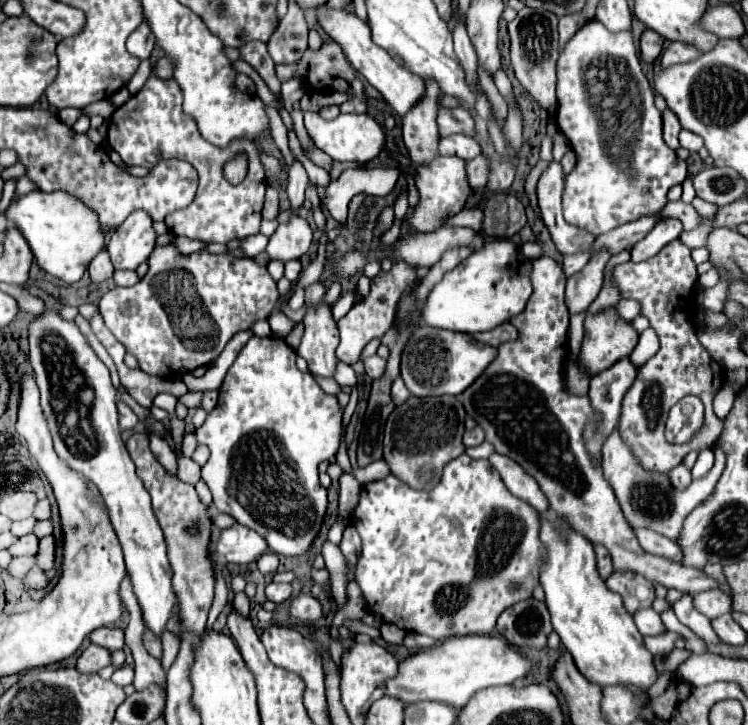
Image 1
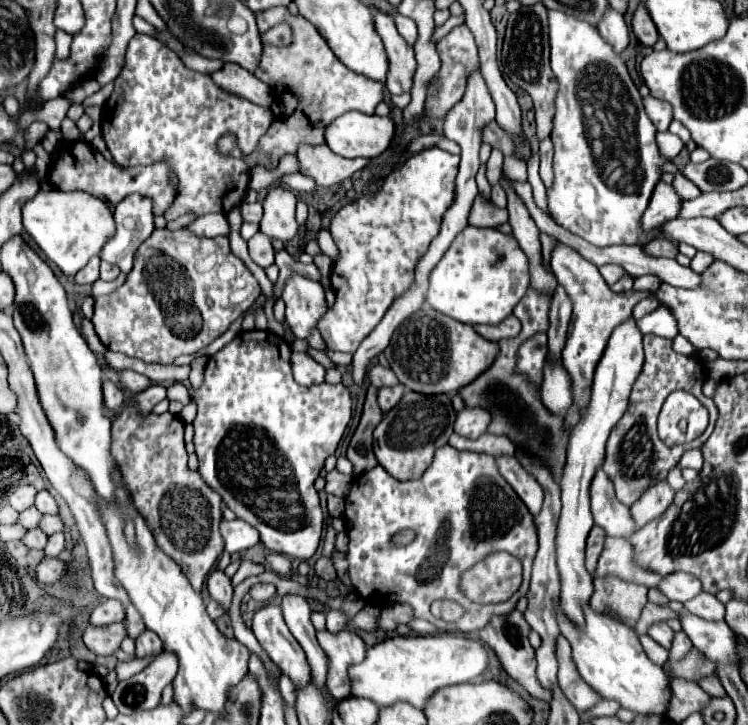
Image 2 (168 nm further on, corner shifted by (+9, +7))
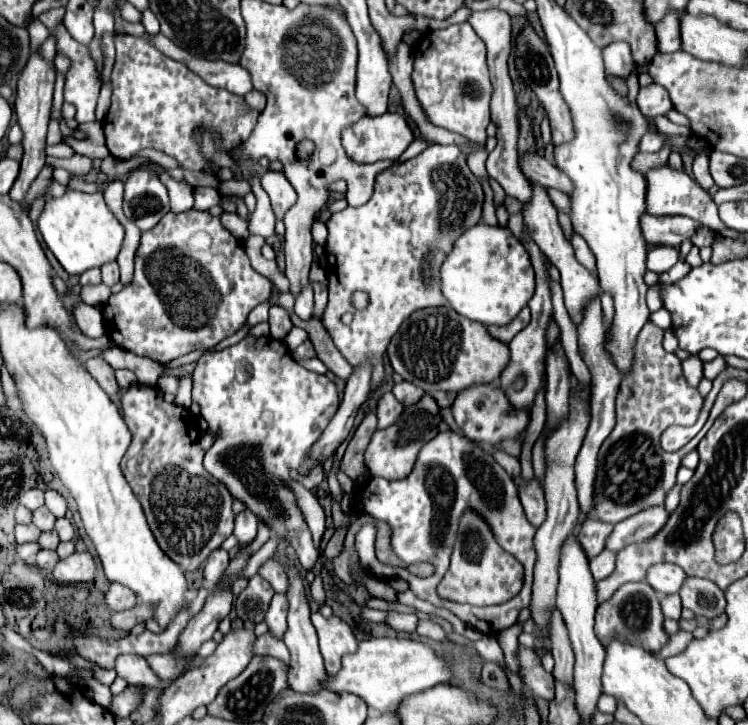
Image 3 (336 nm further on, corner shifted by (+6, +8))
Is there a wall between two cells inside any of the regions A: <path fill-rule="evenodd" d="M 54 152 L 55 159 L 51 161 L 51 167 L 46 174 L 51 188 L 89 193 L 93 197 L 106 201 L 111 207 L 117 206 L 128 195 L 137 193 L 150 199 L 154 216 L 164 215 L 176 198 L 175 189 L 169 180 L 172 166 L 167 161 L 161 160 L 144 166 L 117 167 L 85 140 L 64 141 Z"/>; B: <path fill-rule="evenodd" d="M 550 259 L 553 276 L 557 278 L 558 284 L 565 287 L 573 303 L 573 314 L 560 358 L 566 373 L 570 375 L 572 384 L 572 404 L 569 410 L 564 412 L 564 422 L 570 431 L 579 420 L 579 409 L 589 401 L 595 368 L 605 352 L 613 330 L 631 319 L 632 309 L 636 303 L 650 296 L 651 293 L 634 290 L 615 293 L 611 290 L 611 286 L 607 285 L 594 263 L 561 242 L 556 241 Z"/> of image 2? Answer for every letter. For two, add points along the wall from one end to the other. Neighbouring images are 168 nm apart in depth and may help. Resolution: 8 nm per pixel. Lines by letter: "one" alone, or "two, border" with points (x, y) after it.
A: one
B: one

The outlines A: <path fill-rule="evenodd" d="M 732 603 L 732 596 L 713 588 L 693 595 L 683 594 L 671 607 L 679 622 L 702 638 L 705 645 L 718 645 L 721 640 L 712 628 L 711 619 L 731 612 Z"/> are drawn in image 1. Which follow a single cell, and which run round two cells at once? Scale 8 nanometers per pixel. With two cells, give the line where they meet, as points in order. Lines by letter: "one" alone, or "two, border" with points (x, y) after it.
A: two, border (691, 595), (690, 602), (693, 607), (710, 619)

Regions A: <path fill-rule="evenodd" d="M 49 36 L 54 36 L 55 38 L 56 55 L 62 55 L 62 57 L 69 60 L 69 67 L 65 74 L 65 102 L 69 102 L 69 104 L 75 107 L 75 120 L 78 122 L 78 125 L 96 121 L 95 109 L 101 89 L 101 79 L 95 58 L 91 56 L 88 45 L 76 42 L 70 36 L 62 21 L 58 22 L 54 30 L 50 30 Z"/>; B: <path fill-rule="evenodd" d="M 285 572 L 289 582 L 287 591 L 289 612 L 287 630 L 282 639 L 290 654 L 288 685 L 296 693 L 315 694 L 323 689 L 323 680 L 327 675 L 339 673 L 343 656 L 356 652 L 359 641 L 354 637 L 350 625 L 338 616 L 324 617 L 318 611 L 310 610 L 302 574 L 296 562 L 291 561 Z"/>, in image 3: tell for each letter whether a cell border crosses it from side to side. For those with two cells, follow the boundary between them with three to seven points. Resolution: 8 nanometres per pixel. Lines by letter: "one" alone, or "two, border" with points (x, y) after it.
A: one
B: two, border (313, 612), (310, 615), (311, 623), (316, 633), (318, 649), (327, 674)

